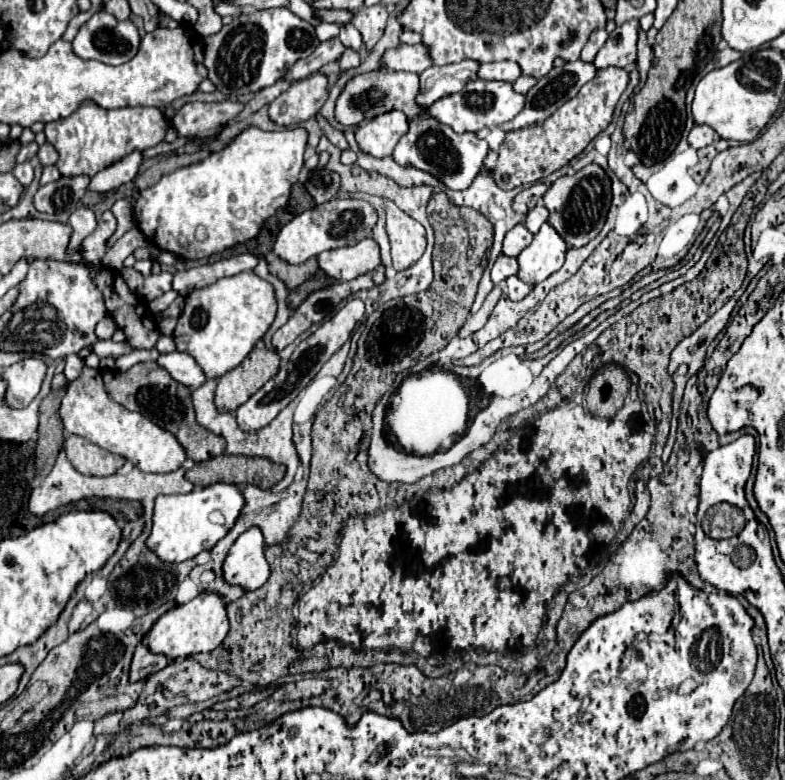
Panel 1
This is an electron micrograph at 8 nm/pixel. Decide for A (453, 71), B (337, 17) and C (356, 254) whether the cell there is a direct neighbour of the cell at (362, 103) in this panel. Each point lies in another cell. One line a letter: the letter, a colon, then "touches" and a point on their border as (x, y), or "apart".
A: touches (418, 93)
B: apart
C: apart

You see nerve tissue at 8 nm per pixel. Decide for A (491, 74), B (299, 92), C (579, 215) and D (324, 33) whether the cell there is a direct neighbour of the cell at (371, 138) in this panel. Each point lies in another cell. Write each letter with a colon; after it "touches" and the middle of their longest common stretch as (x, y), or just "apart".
A: apart
B: apart
C: apart
D: apart

